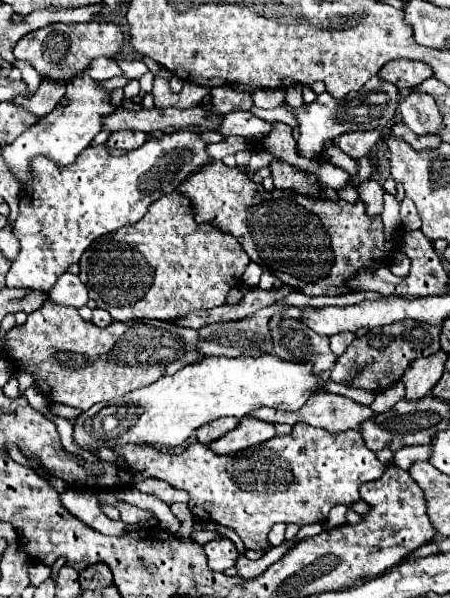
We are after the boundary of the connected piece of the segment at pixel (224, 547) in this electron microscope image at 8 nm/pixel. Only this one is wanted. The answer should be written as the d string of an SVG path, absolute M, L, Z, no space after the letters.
M216 538L204 546L206 556L208 556L208 566L216 572L224 572L226 568L236 566L238 560L238 550L232 540L228 538Z

